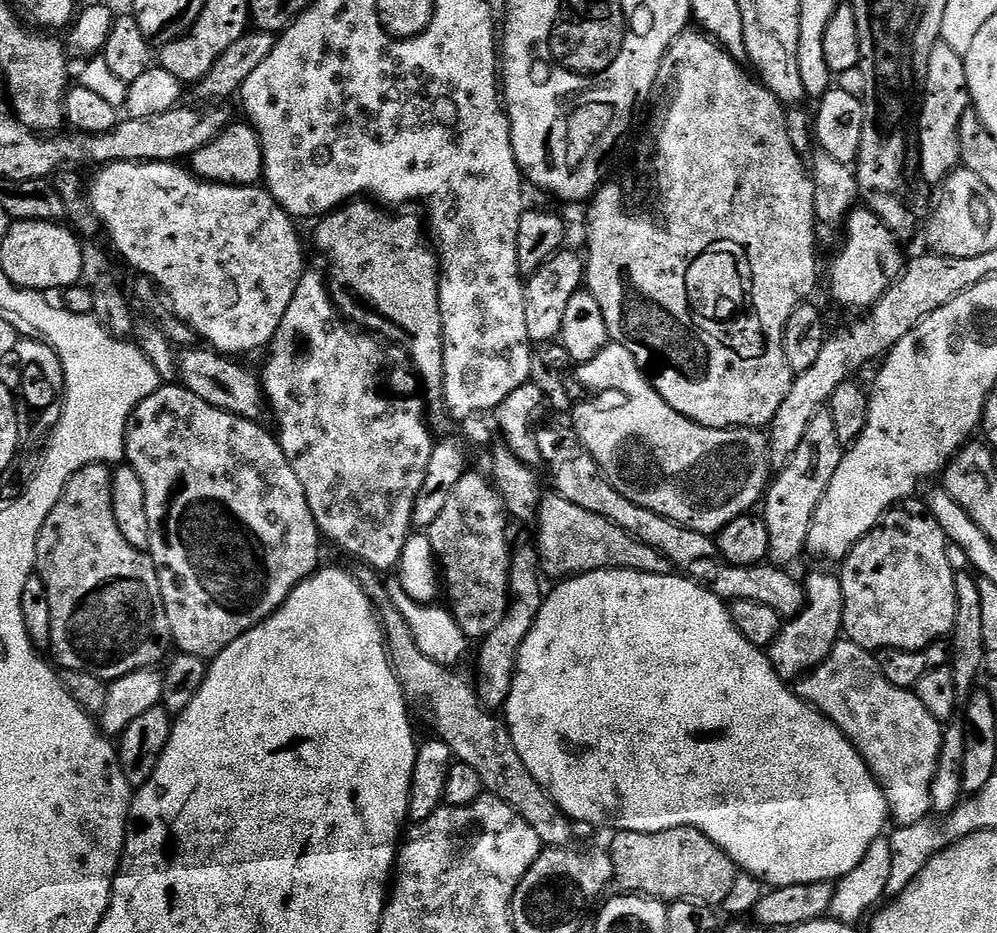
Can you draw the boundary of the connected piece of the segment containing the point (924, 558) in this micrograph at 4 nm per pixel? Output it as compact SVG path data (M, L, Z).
M889 510L880 519L875 528L869 530L860 541L852 547L851 552L844 557L842 567L838 572L840 585L842 586L842 598L844 599L844 630L843 635L853 640L858 646L875 650L878 648L901 648L902 650L918 650L927 644L933 644L935 640L943 640L951 633L956 617L956 573L950 566L950 558L946 558L946 546L950 542L948 535L938 526L936 519L931 514L919 516L916 512L900 512L901 510Z

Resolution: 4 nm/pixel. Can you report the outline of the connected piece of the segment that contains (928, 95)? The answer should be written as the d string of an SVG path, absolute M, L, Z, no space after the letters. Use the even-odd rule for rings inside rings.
M942 42L932 47L930 54L923 57L922 64L924 101L920 104L920 172L926 183L939 186L960 164L958 122L962 122L962 114L970 110L966 66L963 56Z

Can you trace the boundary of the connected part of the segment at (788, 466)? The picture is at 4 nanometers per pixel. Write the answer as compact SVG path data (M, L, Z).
M821 410L806 426L802 442L798 442L798 450L788 457L777 476L775 473L762 500L762 519L770 542L768 560L773 565L792 566L788 564L805 555L812 515L822 494L826 494L826 486L830 486L830 478L834 478L834 470L838 470L841 455L842 446L838 442L838 434L834 434L834 422L827 411Z

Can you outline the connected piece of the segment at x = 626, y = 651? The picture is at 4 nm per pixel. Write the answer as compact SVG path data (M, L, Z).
M630 570L584 572L581 576L574 576L557 583L553 588L556 589L544 596L544 605L540 607L538 618L534 622L530 634L526 634L526 638L522 642L522 650L516 663L514 686L510 690L510 698L504 704L502 716L514 738L514 750L518 750L526 770L530 770L530 774L534 774L536 781L548 791L548 797L568 815L569 820L573 822L581 820L584 824L593 824L596 828L612 828L611 830L616 832L661 832L675 828L693 828L706 834L706 838L710 838L710 842L717 844L734 861L741 873L755 876L757 880L772 888L785 888L791 884L809 884L823 880L835 882L840 877L850 874L850 870L854 870L854 866L858 866L858 862L862 862L862 858L866 858L866 850L870 850L870 842L881 839L883 832L880 831L883 830L884 823L887 825L890 820L888 803L884 798L883 790L876 785L872 771L860 757L860 752L854 750L854 746L842 734L842 730L838 730L838 726L834 726L834 722L830 722L821 712L817 712L806 701L800 699L785 680L772 669L772 663L768 661L767 655L750 642L746 642L746 638L742 638L742 634L734 626L732 613L725 601L718 599L713 592L707 592L700 584L679 574L655 576Z

